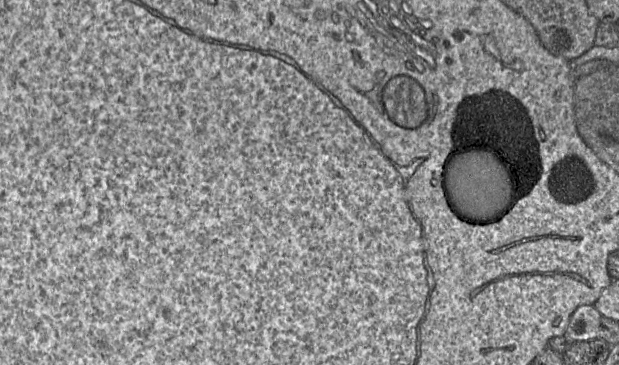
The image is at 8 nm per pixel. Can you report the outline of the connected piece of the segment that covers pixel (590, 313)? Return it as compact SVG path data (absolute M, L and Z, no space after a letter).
M594 305L576 308L570 317L565 336L575 342L598 338L602 315Z

